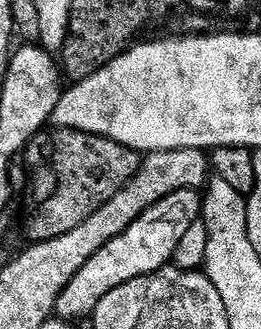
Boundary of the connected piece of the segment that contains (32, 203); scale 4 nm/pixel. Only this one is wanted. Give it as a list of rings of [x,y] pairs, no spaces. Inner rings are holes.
[[[48,129],[26,148],[32,180],[24,203],[24,231],[32,243],[62,237],[89,219],[140,172],[141,152],[85,131]]]

